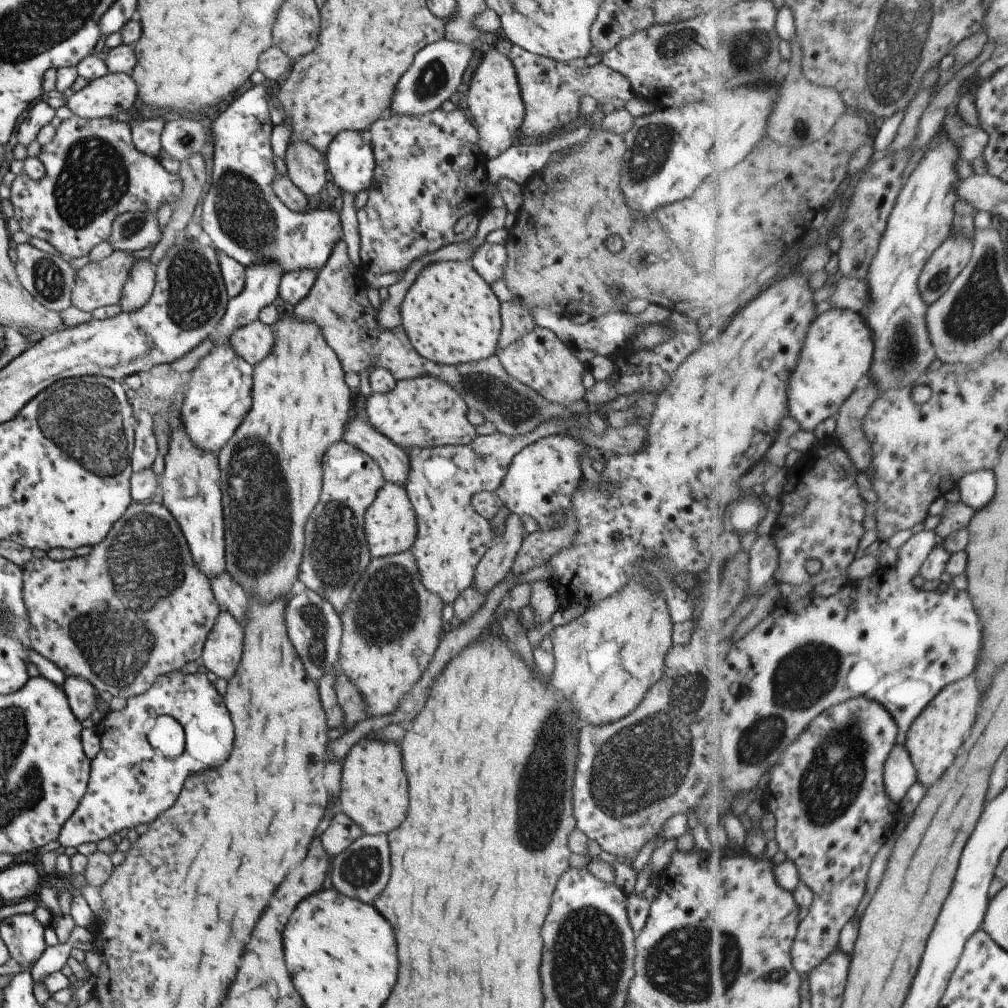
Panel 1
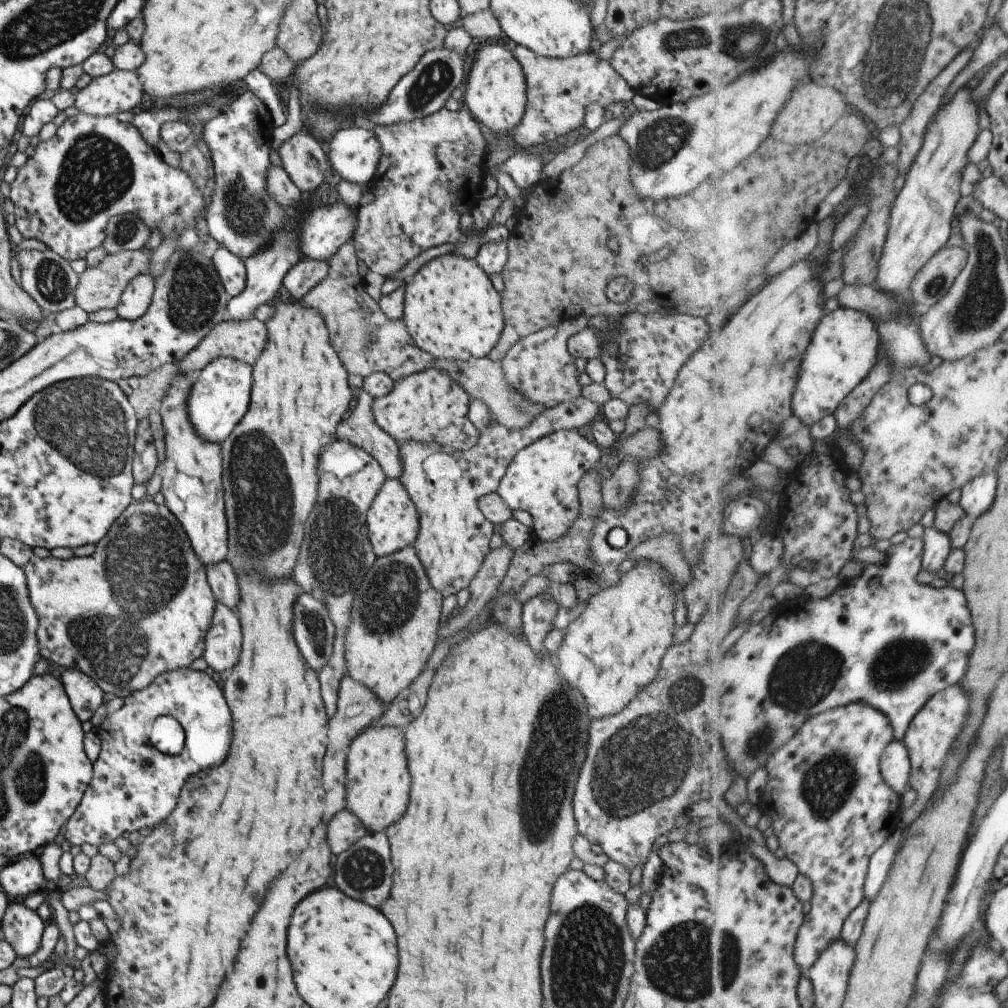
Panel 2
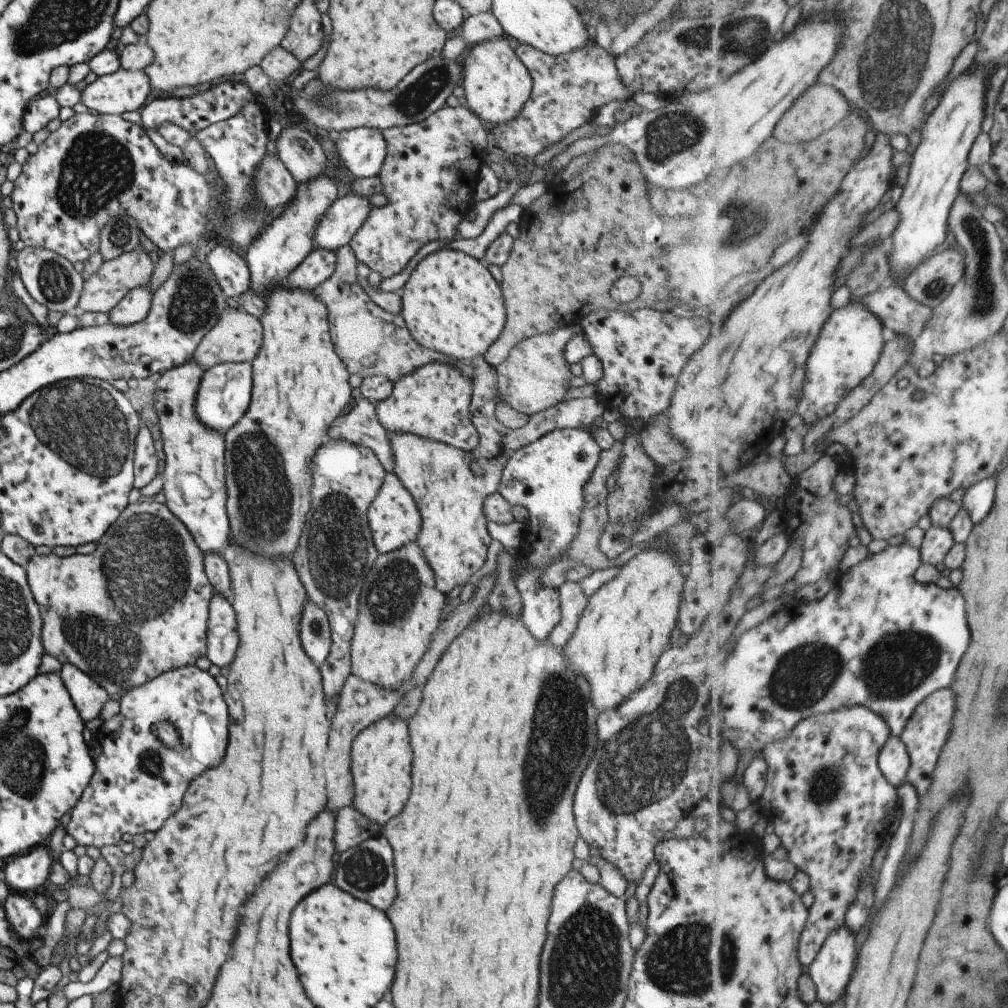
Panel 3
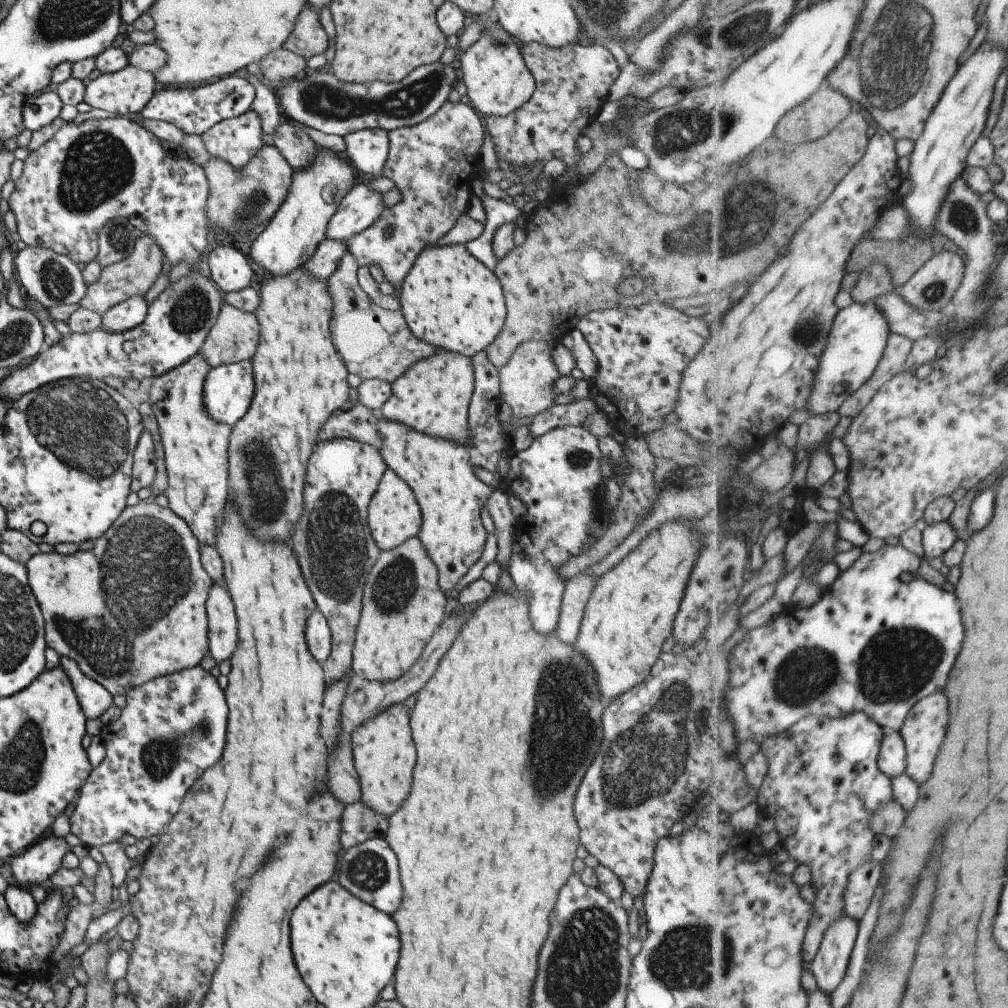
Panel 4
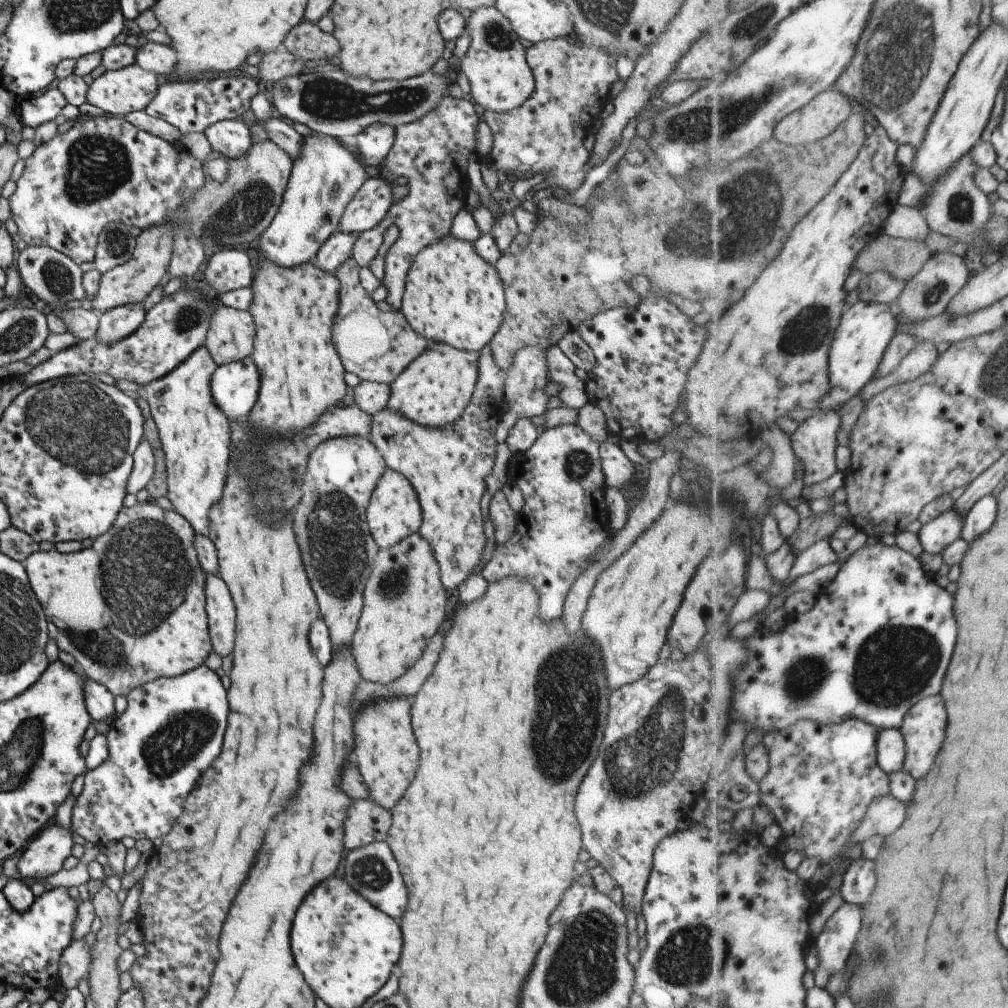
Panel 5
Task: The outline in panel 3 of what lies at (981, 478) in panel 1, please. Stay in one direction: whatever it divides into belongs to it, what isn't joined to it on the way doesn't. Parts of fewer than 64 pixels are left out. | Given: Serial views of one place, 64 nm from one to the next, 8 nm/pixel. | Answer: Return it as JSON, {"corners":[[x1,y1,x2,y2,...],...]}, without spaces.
{"corners":[[998,477,988,478,967,490,963,505,968,508,975,525,984,522,988,518,988,514,992,512,994,504,996,504,998,482]]}

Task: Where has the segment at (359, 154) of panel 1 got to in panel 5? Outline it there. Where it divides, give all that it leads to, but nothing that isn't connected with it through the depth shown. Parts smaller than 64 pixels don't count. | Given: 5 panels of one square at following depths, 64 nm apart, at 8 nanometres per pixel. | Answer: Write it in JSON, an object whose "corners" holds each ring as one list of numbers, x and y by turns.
{"corners":[[378,122,367,126,349,141,358,146,358,156,362,158,366,167,370,168,372,173,376,173,376,169,390,152,395,136,396,132,392,126]]}

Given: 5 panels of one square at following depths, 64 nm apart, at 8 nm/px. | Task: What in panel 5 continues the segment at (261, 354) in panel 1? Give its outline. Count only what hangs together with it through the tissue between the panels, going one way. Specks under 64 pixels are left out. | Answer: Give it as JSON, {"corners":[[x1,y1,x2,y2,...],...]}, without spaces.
{"corners":[[223,305,212,314,205,346,212,360,222,366,251,356,255,336,256,324,250,312]]}

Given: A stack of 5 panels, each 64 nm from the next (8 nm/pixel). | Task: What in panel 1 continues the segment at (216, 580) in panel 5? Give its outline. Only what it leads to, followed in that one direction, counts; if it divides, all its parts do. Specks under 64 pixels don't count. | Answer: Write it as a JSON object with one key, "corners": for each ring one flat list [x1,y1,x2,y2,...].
{"corners":[[220,610,210,630,200,661,216,673,216,676,230,680,236,674,244,650,242,625,226,610]]}

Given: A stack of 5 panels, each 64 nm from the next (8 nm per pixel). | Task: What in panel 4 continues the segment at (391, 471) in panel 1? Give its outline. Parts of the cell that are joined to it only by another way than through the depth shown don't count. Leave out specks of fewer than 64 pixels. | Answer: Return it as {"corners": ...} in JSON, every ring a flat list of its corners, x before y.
{"corners":[[360,403,349,410,334,412,320,428,316,442,334,438,352,438,379,450,382,448,382,438,378,432,377,412]]}

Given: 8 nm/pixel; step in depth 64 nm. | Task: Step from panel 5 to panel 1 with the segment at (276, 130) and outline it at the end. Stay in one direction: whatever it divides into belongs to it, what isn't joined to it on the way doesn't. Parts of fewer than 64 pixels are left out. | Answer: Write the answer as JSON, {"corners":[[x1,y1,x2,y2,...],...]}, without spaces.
{"corners":[[302,140,289,142,285,162,290,180,308,197,316,196,326,180,326,156]]}

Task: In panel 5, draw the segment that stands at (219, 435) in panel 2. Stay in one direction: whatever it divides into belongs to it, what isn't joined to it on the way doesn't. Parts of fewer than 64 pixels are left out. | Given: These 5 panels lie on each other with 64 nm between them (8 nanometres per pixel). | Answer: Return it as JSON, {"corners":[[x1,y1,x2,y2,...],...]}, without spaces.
{"corners":[[251,356,214,370,210,378,212,398,220,412,232,422,246,418,260,392,260,374]]}

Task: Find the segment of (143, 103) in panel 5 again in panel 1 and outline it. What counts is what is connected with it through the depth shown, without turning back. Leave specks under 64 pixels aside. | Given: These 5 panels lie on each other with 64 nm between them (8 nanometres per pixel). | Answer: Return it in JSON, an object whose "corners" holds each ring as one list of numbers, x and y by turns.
{"corners":[[108,73,68,97,66,106,80,118,115,118,138,100,131,73]]}

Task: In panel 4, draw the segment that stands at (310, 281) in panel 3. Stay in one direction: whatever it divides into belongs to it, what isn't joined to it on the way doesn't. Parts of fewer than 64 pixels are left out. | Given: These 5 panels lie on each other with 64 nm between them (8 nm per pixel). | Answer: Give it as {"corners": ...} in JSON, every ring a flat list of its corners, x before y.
{"corners":[[323,240,314,252,314,256,306,264,303,264,304,270,310,272,316,280,327,280,336,270,346,252,349,252,348,241]]}

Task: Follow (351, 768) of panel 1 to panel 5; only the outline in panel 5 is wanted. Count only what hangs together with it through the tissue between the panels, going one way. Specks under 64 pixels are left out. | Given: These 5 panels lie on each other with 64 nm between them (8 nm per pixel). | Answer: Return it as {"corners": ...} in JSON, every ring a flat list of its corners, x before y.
{"corners":[[400,696,388,700,380,698,372,704,366,704,360,712,356,712,354,721,356,748,352,757,370,790,370,799,386,810,392,810,398,804,418,768,420,752,410,726,411,710,412,698]]}

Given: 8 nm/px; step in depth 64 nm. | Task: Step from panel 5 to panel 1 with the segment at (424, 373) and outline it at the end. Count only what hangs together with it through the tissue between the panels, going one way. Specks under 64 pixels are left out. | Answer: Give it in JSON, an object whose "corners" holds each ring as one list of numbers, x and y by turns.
{"corners":[[432,374,397,381,396,387,384,394,372,393,366,398,364,410,372,426,406,451,416,446,468,446,477,437,476,429,467,417,469,408,464,398]]}

